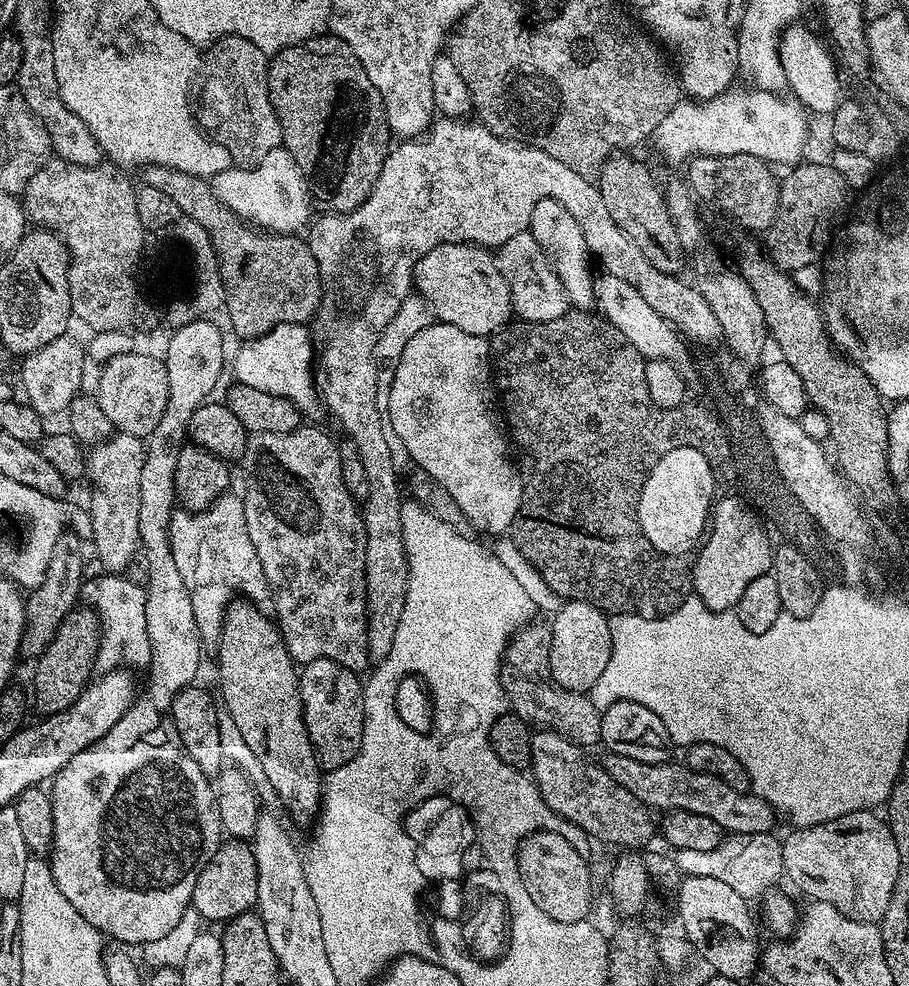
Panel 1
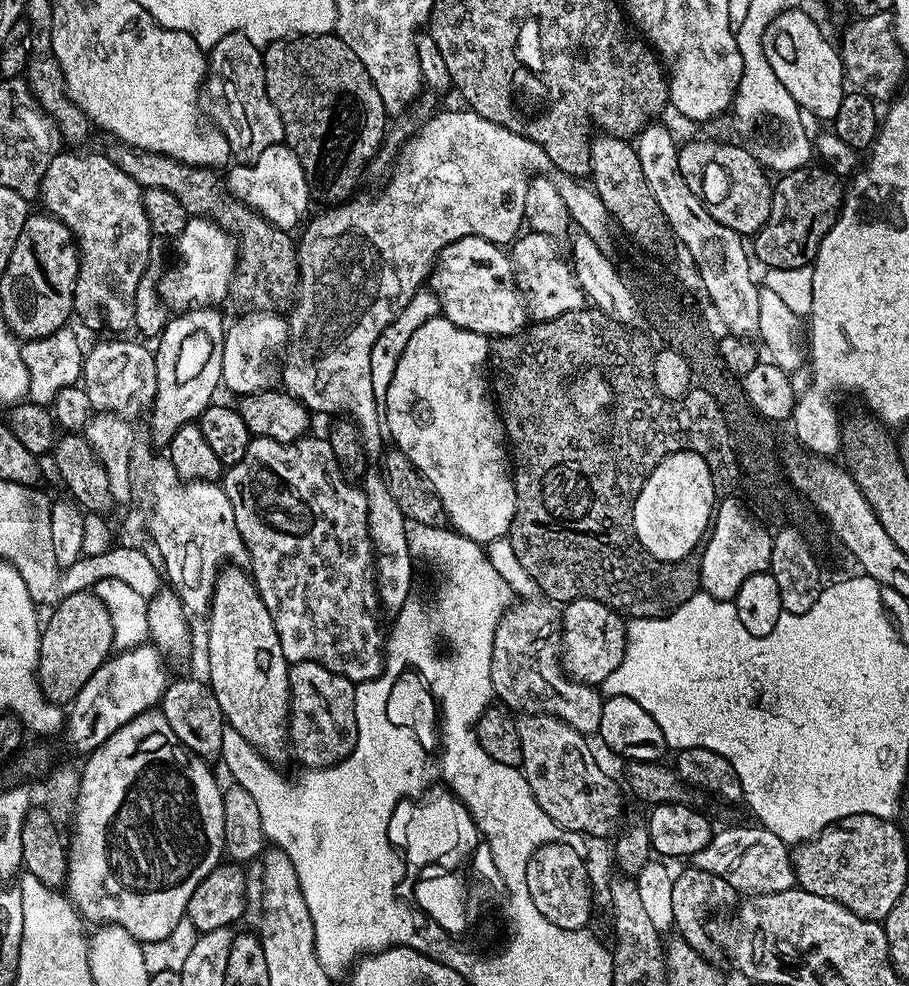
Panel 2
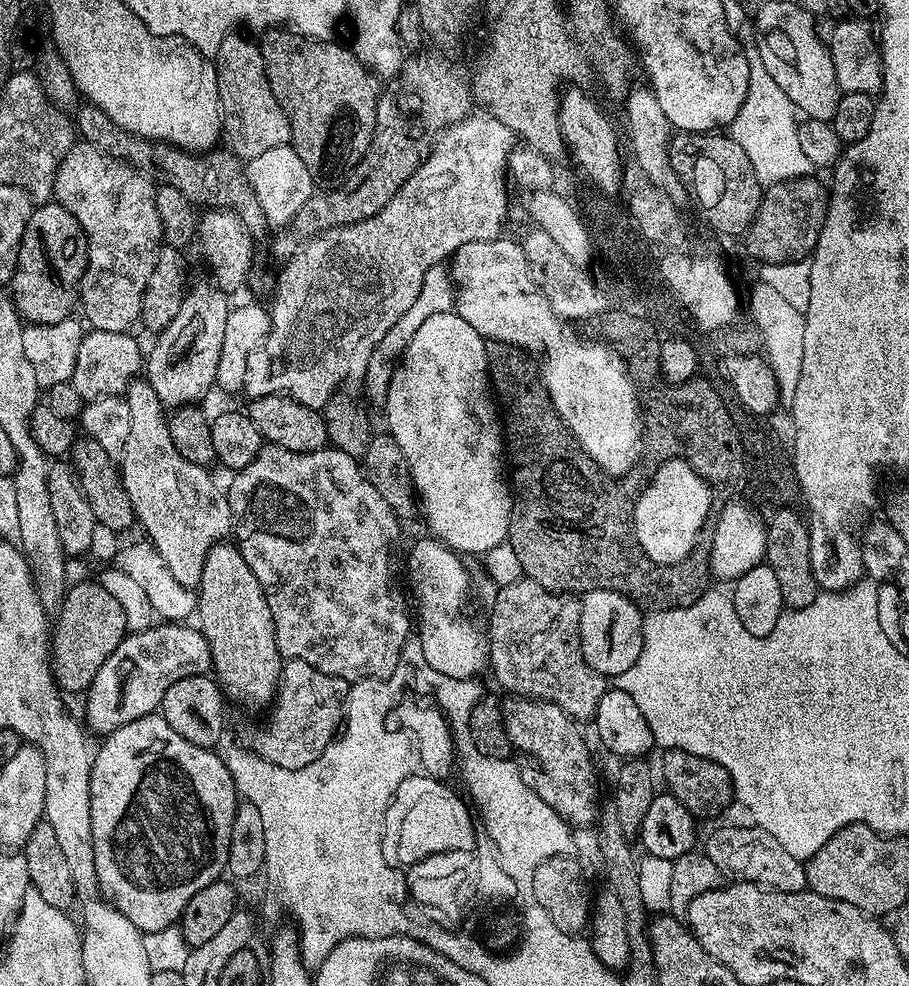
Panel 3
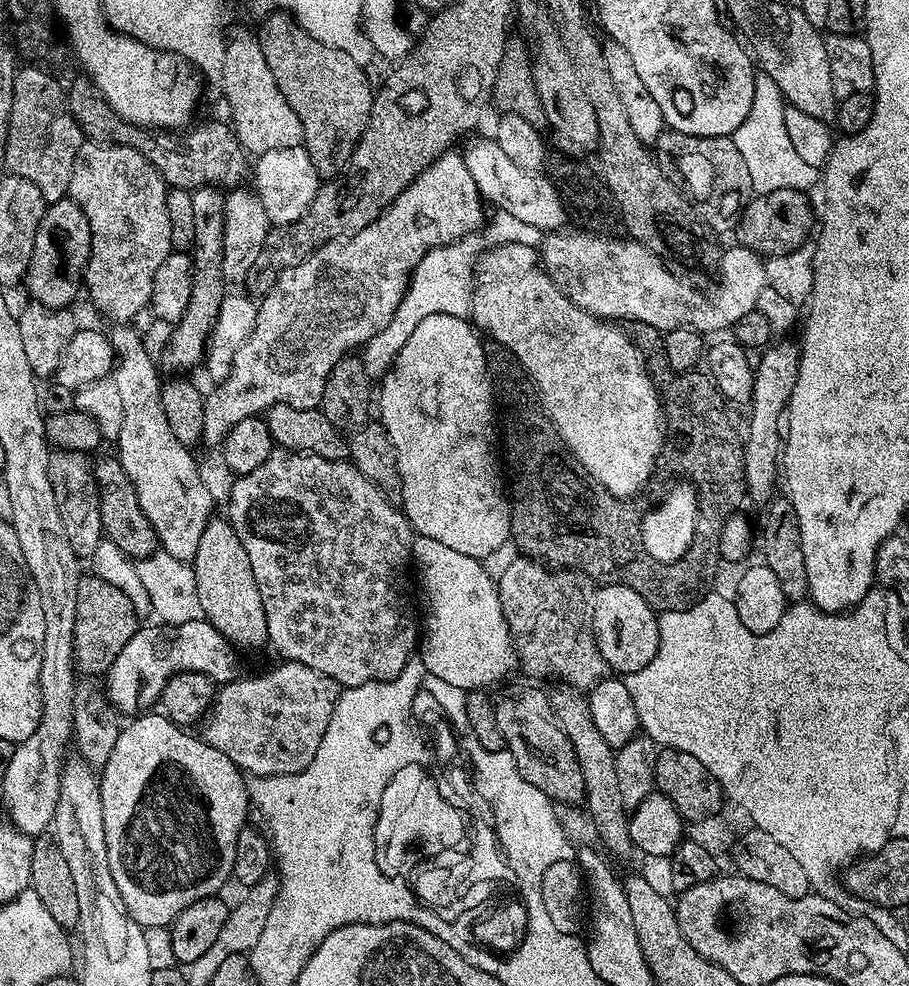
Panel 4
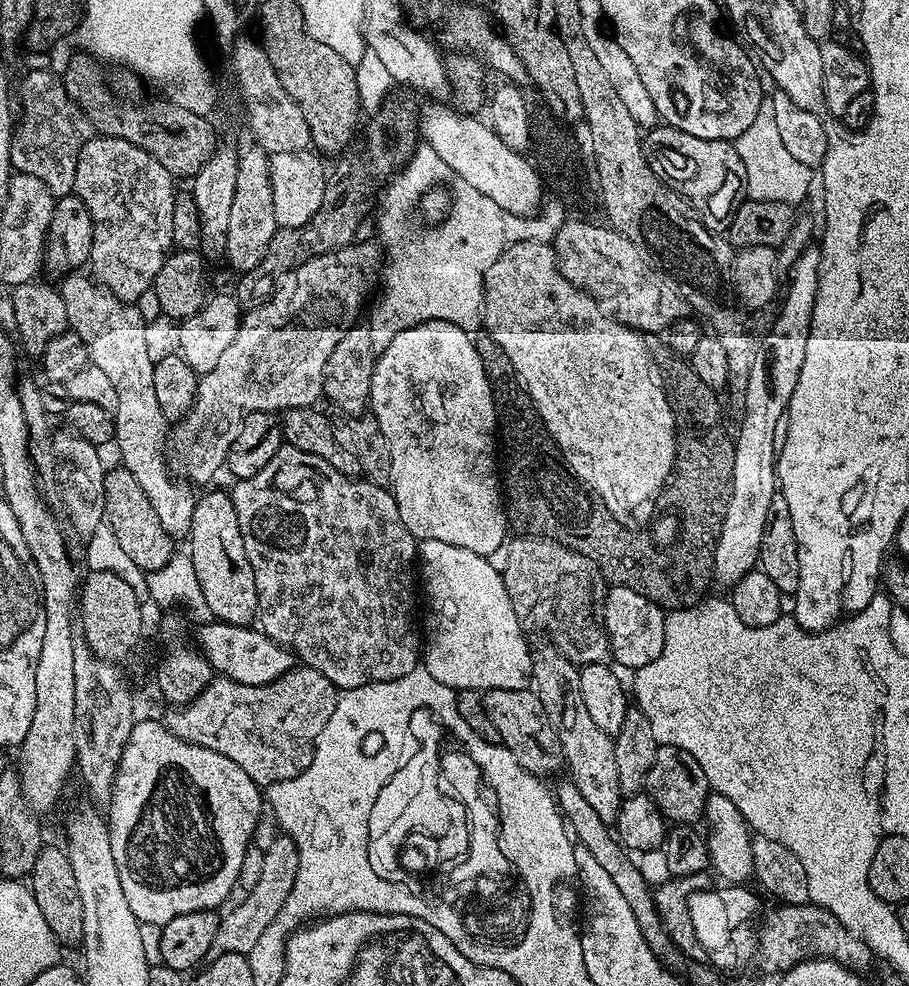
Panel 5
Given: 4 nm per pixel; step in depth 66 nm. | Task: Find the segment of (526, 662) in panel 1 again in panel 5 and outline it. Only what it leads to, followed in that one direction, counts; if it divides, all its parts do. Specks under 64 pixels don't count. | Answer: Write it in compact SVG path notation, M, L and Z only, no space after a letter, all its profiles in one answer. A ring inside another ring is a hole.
M523 540L512 547L510 566L504 577L506 590L512 599L514 614L525 625L533 624L536 628L545 628L548 631L547 639L556 645L556 649L570 662L578 666L586 664L608 664L612 660L612 647L608 641L608 635L601 631L597 624L593 623L593 611L591 603L595 594L601 589L599 576L600 567L589 559L583 560L580 556L573 555L559 548L556 544L545 543L540 540Z

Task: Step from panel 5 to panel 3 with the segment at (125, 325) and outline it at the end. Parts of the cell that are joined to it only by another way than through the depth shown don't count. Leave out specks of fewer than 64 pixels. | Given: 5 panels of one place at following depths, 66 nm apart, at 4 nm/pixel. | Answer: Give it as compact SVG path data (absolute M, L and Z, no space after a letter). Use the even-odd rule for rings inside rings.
M133 379L126 389L126 399L130 406L130 438L126 438L124 455L119 457L118 467L126 493L130 496L133 514L139 526L141 524L144 527L143 535L162 556L178 582L184 587L195 589L200 583L206 554L227 537L224 535L232 532L232 515L225 489L219 488L208 477L209 469L205 465L186 462L186 458L178 454L170 438L166 409L161 404L154 386L148 384L147 379Z

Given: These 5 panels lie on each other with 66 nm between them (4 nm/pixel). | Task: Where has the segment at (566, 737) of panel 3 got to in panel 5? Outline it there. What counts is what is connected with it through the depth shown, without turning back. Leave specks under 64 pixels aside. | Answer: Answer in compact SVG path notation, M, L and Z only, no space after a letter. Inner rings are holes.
M531 687L522 689L490 689L483 693L484 708L488 711L494 730L500 735L499 743L518 758L518 762L535 776L548 778L551 772L565 767L562 742Z

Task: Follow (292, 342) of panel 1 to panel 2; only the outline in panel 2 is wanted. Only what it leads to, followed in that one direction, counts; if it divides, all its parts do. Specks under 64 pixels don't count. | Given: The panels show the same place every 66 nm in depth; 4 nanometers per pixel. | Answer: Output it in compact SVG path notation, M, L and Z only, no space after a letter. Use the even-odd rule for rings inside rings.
M247 311L236 322L227 325L224 335L222 356L223 387L236 396L263 392L268 384L268 351L279 349L288 339L288 321L283 315L275 316L275 311Z

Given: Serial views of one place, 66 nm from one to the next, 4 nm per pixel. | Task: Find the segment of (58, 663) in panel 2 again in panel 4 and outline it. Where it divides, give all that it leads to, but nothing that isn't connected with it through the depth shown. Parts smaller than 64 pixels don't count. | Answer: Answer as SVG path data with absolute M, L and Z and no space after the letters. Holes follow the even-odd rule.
M91 574L81 575L78 582L78 606L74 622L74 642L72 658L77 669L85 677L96 678L107 673L108 668L118 658L118 653L126 647L126 642L134 638L138 627L138 617L134 606L130 606L130 598L118 590L118 586L110 586L102 578Z

